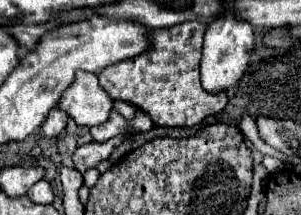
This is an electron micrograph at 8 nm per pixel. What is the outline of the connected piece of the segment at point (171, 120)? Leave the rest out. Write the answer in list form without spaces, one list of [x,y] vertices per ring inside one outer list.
[[[189,21],[165,29],[153,29],[153,47],[133,59],[105,67],[99,73],[99,83],[115,101],[125,101],[147,113],[155,125],[161,127],[191,127],[205,117],[225,109],[227,95],[207,93],[199,81],[199,61],[203,35],[207,25],[201,21]]]

